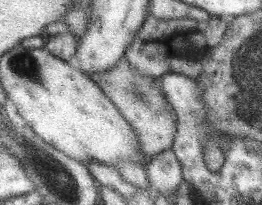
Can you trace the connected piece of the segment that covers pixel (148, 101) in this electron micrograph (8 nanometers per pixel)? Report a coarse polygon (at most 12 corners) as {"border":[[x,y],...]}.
{"border":[[126,55],[89,78],[140,135],[147,162],[178,129],[159,78]]}

